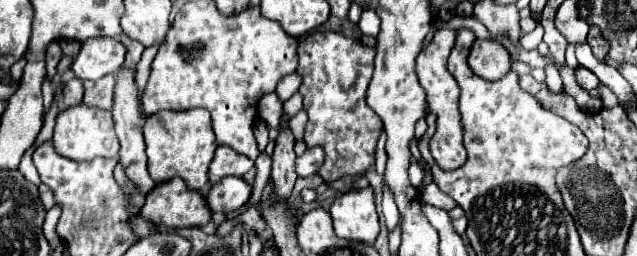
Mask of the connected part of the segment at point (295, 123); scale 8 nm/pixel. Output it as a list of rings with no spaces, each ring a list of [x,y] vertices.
[[[301,109],[301,111],[299,111],[295,117],[291,117],[291,121],[289,121],[289,127],[291,127],[291,131],[293,131],[295,139],[303,139],[305,121],[307,121],[307,113],[305,113],[305,109]]]

